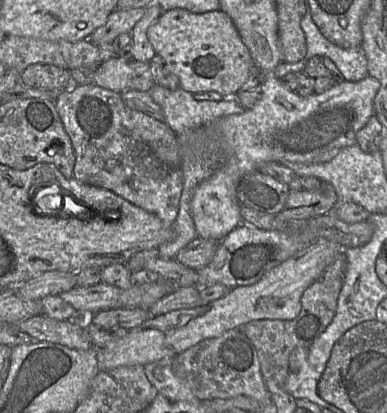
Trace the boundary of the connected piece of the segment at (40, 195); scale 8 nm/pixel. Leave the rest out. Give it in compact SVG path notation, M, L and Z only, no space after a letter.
M55 184L39 187L34 195L33 204L37 211L48 217L72 216L77 201L64 194Z

